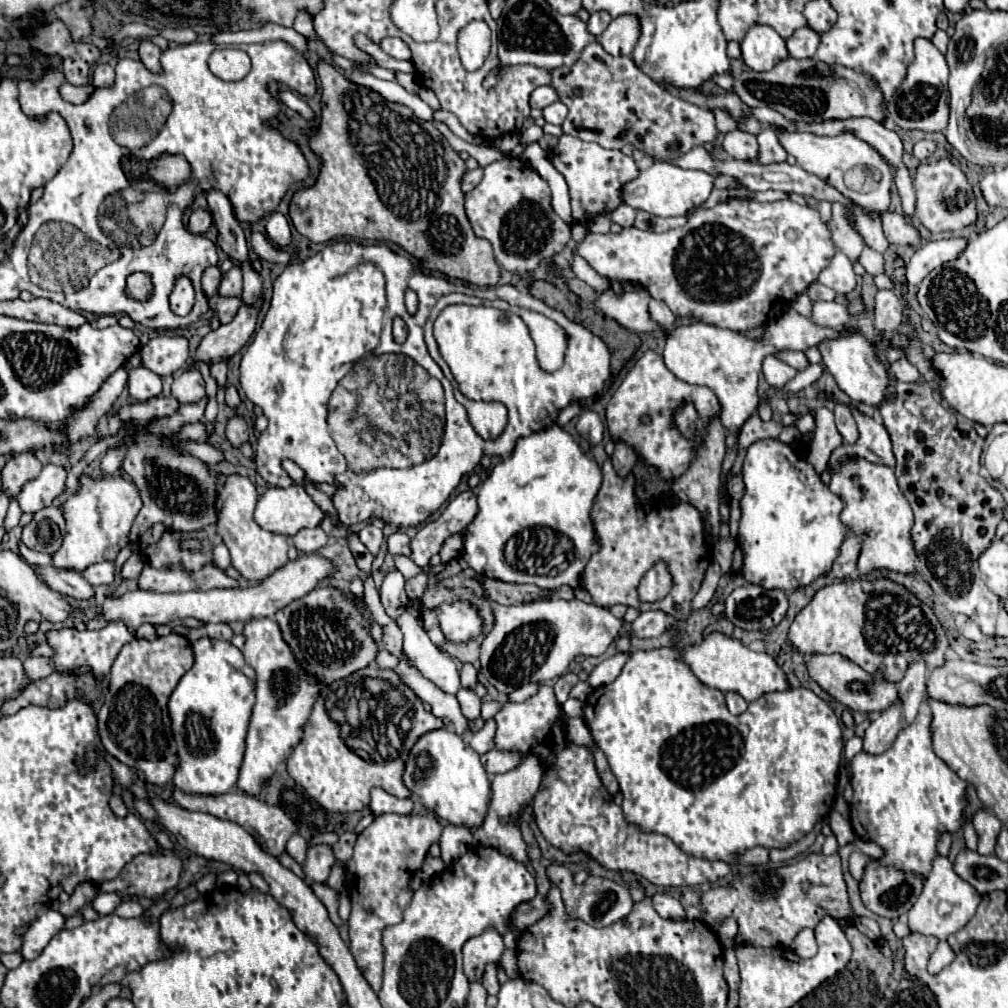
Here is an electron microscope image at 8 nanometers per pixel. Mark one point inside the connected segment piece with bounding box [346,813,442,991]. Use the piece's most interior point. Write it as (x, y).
(386, 854)

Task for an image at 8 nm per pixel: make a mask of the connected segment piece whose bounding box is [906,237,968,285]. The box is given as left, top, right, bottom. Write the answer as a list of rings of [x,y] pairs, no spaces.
[[[938,239],[922,245],[910,259],[906,267],[906,279],[910,285],[920,285],[920,281],[938,265],[954,261],[966,249],[968,239]]]

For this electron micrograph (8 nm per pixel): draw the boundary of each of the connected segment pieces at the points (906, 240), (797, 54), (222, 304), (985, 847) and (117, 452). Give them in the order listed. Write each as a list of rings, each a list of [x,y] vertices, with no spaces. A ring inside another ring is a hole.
[[[888,211],[882,217],[882,225],[884,225],[884,235],[892,245],[910,245],[910,247],[914,247],[922,241],[920,233],[908,223],[908,219],[904,215]]]
[[[810,27],[796,29],[794,35],[786,39],[786,47],[790,51],[790,57],[794,57],[794,59],[812,57],[814,51],[818,49],[818,43],[820,43],[820,35]]]
[[[216,295],[216,307],[214,307],[214,311],[218,313],[220,323],[232,321],[232,317],[240,309],[240,305],[242,305],[240,297],[220,297],[220,295]]]
[[[978,809],[972,823],[974,823],[974,829],[978,833],[978,853],[992,855],[998,831],[1002,827],[998,817],[994,813],[990,813],[988,809]]]
[[[126,447],[108,450],[100,463],[102,473],[114,475],[121,467],[124,455],[126,455]]]

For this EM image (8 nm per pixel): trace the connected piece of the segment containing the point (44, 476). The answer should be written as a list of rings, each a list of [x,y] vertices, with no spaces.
[[[44,465],[40,475],[28,481],[16,495],[22,513],[36,513],[52,505],[52,499],[60,497],[66,489],[66,471],[60,465]]]

